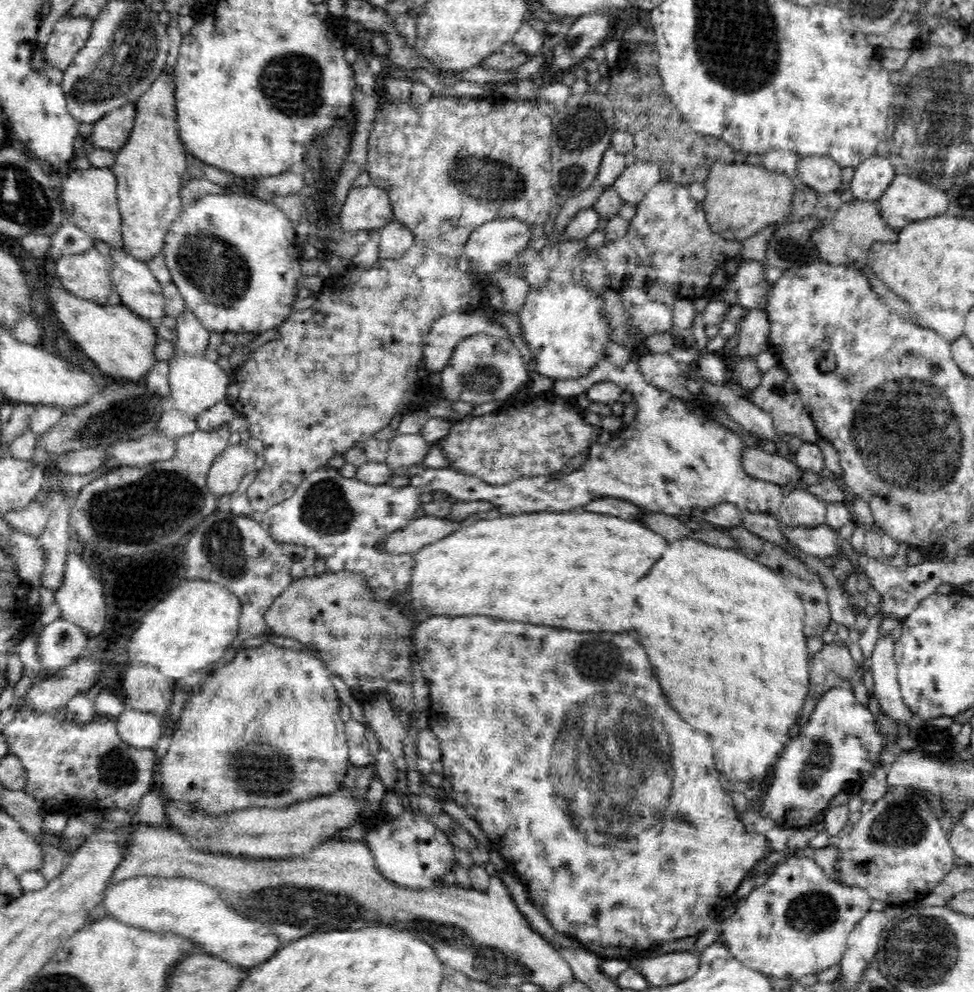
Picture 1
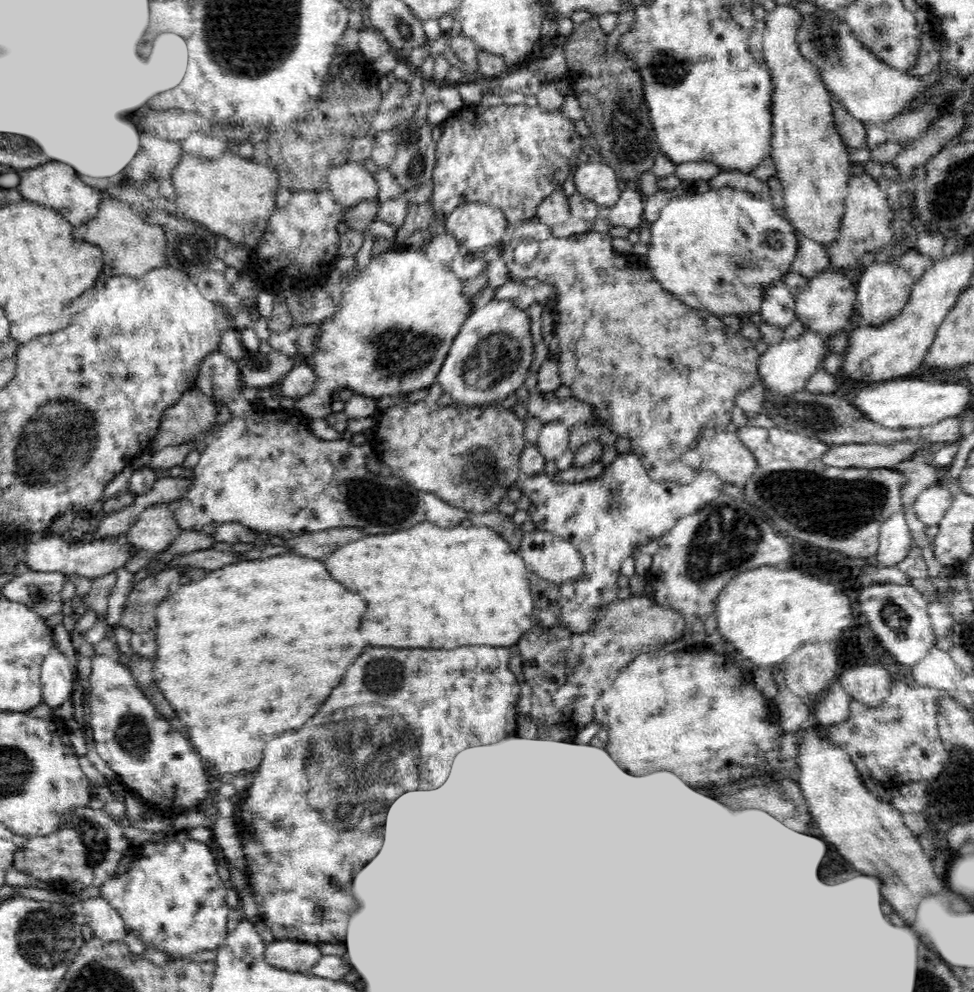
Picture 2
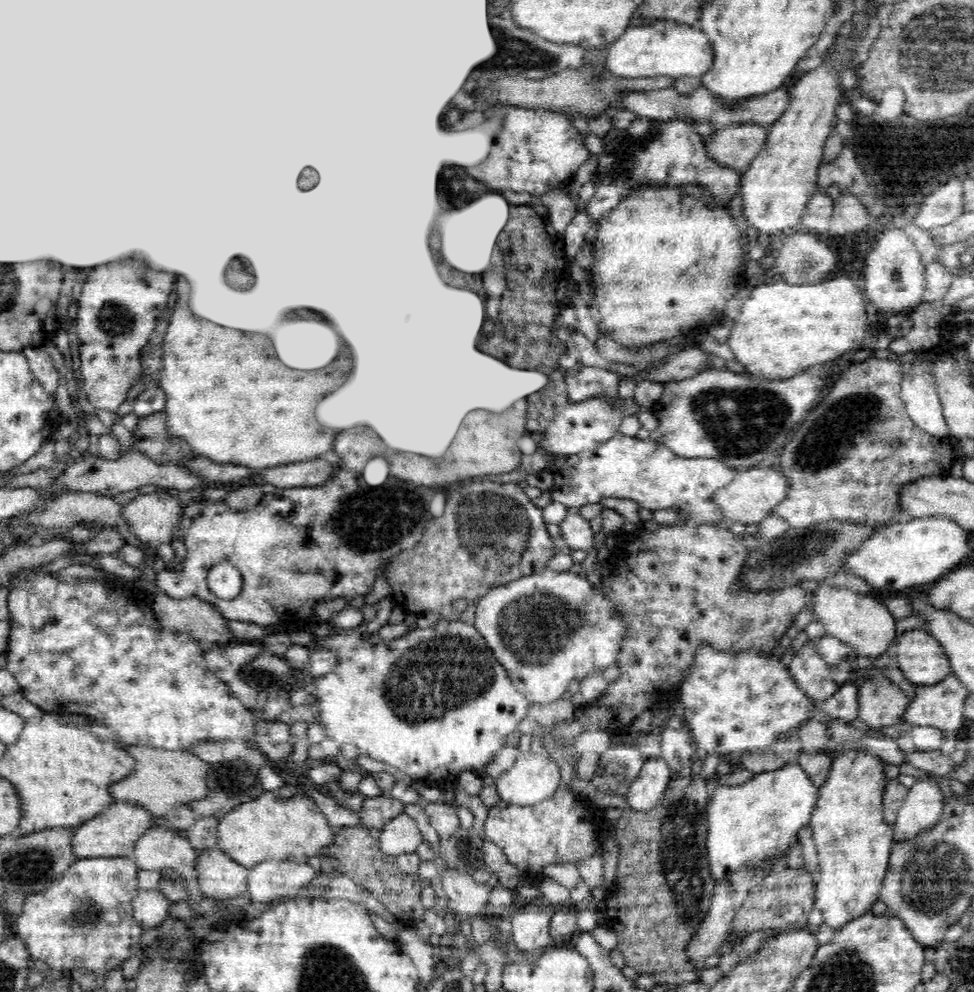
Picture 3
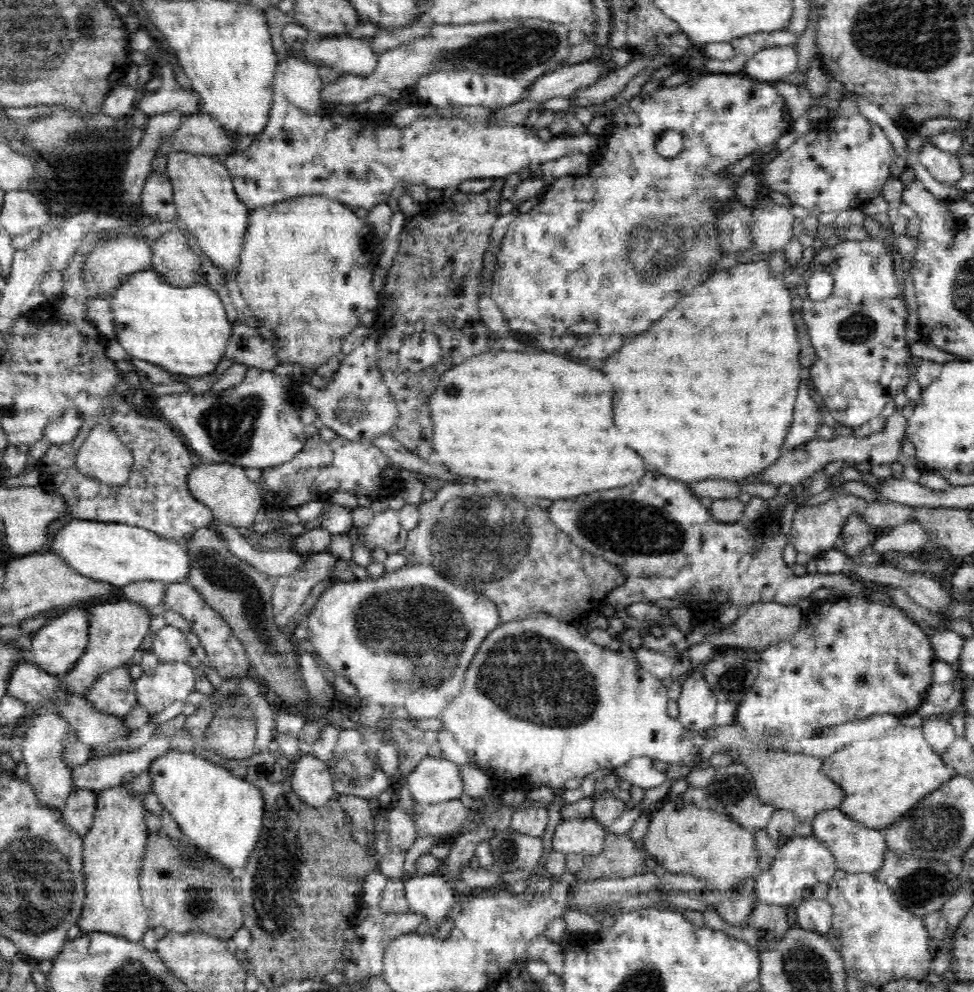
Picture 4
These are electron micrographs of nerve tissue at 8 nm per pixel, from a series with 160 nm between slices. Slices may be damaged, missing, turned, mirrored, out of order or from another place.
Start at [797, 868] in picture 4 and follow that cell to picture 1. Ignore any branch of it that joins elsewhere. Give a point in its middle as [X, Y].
[871, 178]

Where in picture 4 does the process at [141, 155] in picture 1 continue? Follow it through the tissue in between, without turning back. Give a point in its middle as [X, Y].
[115, 848]

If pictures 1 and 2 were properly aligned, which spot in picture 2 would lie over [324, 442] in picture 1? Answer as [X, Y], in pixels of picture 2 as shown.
[625, 421]

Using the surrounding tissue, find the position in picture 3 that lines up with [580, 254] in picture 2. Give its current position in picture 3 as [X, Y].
[617, 705]

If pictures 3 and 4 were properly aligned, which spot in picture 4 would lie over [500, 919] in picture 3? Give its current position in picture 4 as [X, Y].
[471, 905]

